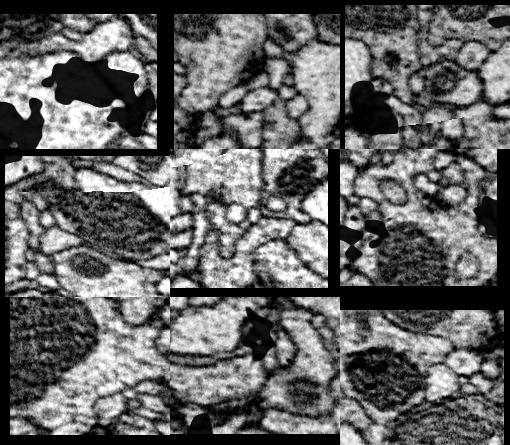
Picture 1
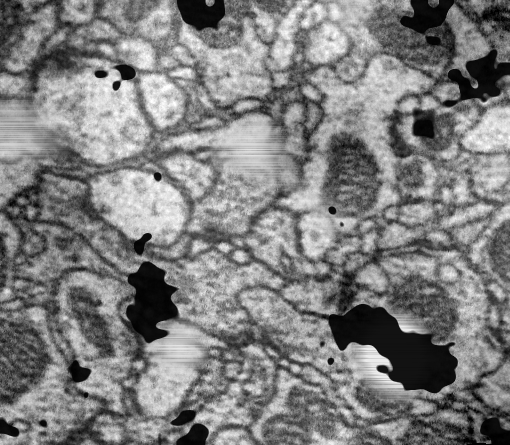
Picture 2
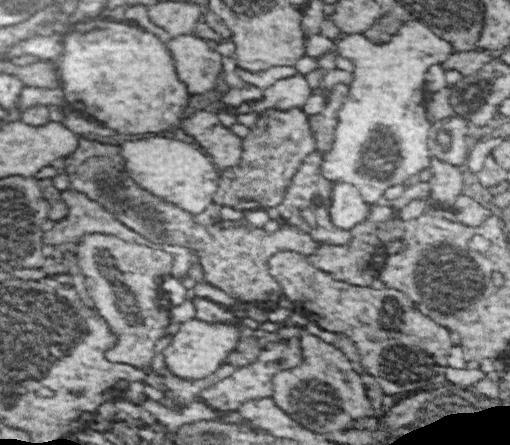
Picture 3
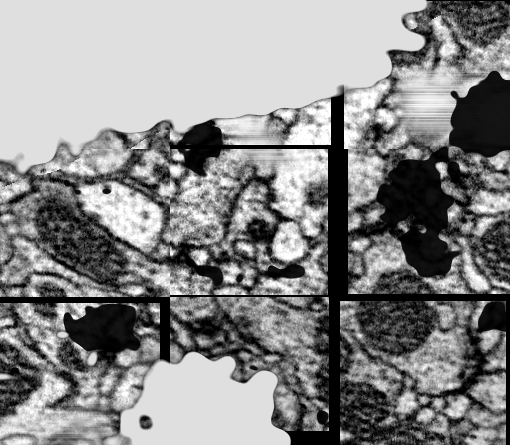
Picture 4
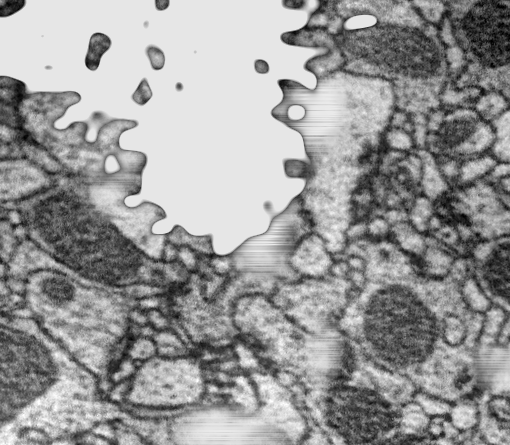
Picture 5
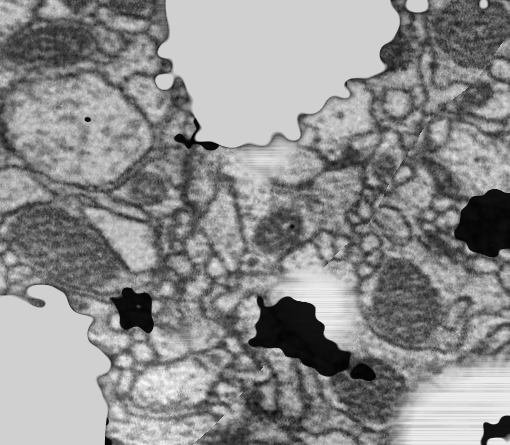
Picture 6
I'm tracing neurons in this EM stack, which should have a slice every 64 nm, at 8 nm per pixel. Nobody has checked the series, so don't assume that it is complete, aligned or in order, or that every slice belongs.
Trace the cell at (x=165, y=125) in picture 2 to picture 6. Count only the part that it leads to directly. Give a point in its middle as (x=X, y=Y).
(x=154, y=97)

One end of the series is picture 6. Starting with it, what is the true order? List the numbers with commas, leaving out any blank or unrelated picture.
6, 1, 5, 4, 3, 2

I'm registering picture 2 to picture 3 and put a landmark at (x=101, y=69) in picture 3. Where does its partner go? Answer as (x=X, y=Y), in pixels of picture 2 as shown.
(x=72, y=102)

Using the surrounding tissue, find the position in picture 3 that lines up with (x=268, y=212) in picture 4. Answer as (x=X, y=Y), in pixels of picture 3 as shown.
(x=331, y=178)

